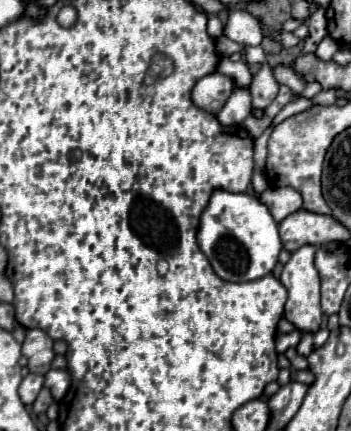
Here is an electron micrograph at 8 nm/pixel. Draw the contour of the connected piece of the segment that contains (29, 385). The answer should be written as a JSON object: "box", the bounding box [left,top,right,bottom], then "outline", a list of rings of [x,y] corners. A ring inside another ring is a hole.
{"box":[20,373,44,405],"outline":[[[28,373],[26,377],[24,377],[24,381],[22,381],[22,385],[20,385],[20,399],[26,403],[26,405],[30,405],[34,399],[36,399],[36,395],[40,393],[40,389],[42,389],[42,385],[44,385],[44,375],[38,375],[38,373]]]}

